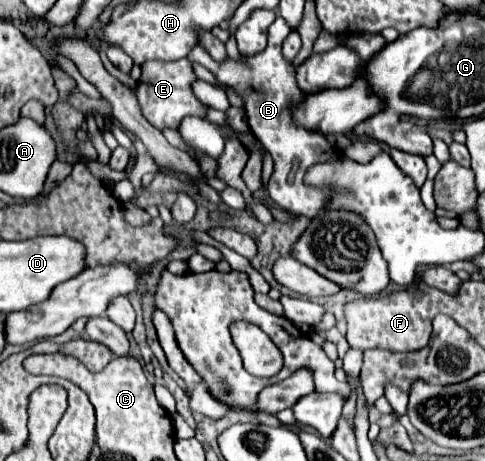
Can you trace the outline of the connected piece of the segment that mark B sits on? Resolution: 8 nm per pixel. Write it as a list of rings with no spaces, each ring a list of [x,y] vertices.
[[[277,16],[275,22],[269,26],[267,48],[255,56],[247,56],[245,58],[247,64],[239,64],[233,60],[225,60],[221,64],[213,62],[213,58],[201,46],[195,46],[187,58],[193,64],[201,64],[201,66],[209,68],[217,76],[219,82],[233,86],[237,90],[237,94],[241,94],[245,98],[245,114],[247,114],[249,130],[255,134],[255,138],[261,144],[265,144],[265,148],[269,150],[269,154],[275,162],[275,170],[273,170],[268,184],[270,199],[285,210],[303,214],[307,218],[315,218],[317,212],[321,212],[321,208],[325,208],[327,194],[321,188],[313,188],[313,186],[305,184],[303,176],[309,170],[309,166],[313,166],[313,164],[337,160],[339,150],[327,140],[325,134],[305,130],[303,126],[295,124],[295,120],[293,120],[291,106],[297,106],[297,102],[301,102],[305,98],[305,94],[301,92],[301,88],[295,82],[295,72],[293,72],[291,62],[287,62],[281,54],[281,44],[289,32],[291,30],[285,24],[285,20],[281,20]]]

